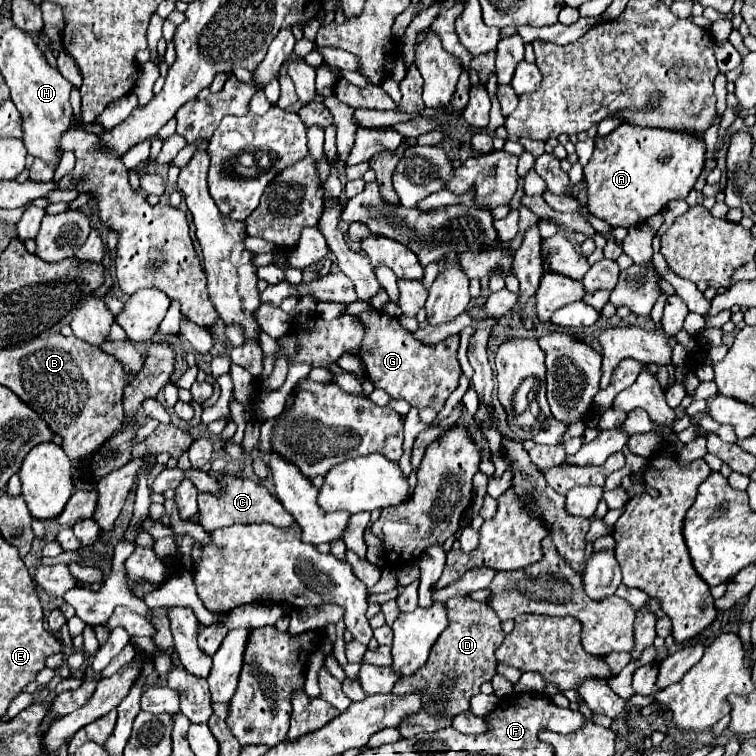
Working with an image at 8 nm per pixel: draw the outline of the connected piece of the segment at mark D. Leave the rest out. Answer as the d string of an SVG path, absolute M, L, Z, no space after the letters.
M458 595L446 601L446 611L450 625L442 631L436 639L430 657L424 667L420 667L414 675L400 679L394 685L394 695L406 693L420 693L422 697L422 711L402 719L400 733L402 737L414 737L420 731L438 731L452 725L452 719L458 713L470 709L472 695L480 693L480 685L490 681L496 675L496 649L504 641L504 633L500 629L500 619L488 607L488 603L472 601L466 595Z

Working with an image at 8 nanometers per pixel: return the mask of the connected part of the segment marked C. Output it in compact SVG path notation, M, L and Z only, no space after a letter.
M222 477L224 491L222 497L212 497L208 493L200 495L200 525L206 531L214 531L218 527L230 527L234 523L270 523L276 527L290 527L294 519L284 511L282 503L270 495L270 491L250 479L238 477Z

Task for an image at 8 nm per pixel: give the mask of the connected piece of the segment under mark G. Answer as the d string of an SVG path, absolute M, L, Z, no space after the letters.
M364 311L358 313L358 319L362 319L362 325L366 327L366 335L362 339L362 347L358 347L358 351L350 351L350 355L360 359L364 373L370 377L374 387L382 387L390 397L402 397L414 407L432 407L434 411L442 411L444 401L458 387L458 379L462 375L456 359L458 335L428 347L406 331L396 317L390 317L384 311Z

